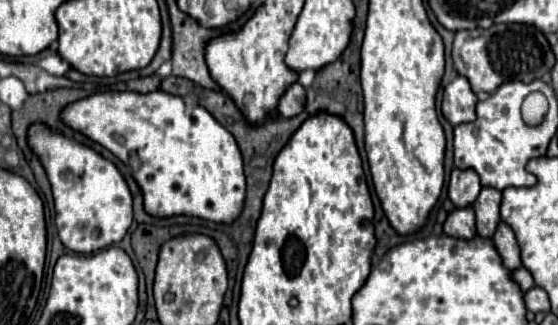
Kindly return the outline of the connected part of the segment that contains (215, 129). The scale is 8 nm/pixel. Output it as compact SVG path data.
M106 91L70 103L62 111L62 121L124 161L124 165L132 171L134 179L142 187L144 209L148 213L158 217L194 215L216 223L232 223L240 215L246 197L242 155L232 133L226 131L204 107L196 105L190 109L180 97L164 91L146 95L134 91Z

